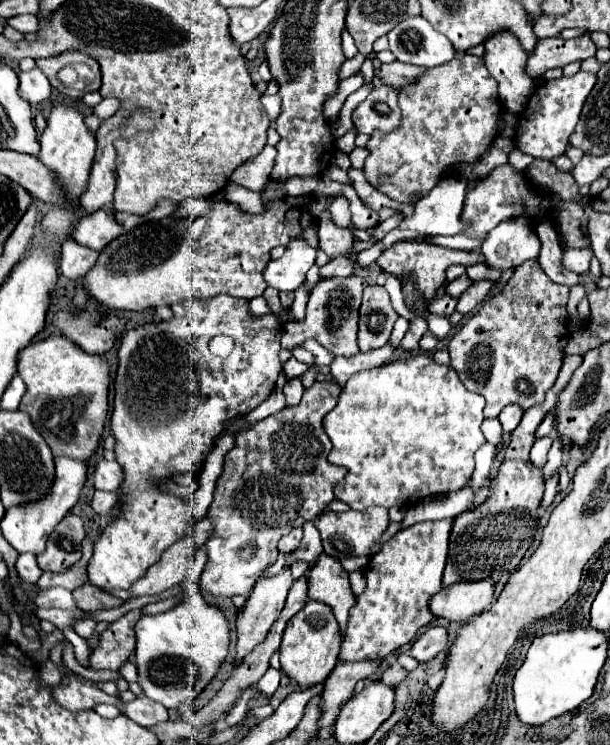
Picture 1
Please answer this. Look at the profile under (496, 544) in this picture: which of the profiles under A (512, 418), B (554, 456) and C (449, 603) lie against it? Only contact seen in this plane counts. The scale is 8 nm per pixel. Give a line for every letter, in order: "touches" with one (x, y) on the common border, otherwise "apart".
A: touches (518, 424)
B: touches (542, 473)
C: touches (470, 581)

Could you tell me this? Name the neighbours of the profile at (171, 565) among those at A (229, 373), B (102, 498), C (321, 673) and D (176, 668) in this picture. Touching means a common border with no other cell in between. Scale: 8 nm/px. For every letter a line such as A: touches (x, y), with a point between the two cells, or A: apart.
A: touches (159, 559)
B: apart
C: apart
D: touches (191, 562)

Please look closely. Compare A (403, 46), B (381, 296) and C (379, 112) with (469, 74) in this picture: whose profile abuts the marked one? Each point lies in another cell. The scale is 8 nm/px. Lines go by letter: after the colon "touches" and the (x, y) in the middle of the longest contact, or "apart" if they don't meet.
A: touches (443, 64)
B: apart
C: touches (400, 119)

